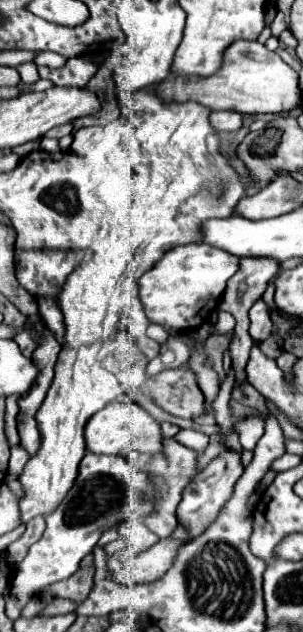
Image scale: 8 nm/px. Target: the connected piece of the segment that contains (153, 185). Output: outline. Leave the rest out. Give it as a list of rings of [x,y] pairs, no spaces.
[[[149,85],[133,95],[117,95],[115,99],[121,107],[121,115],[125,115],[130,125],[125,125],[125,129],[110,129],[109,138],[101,133],[101,141],[87,155],[79,155],[89,163],[91,179],[95,179],[97,197],[105,207],[105,213],[95,241],[87,247],[93,251],[93,259],[83,259],[83,265],[69,275],[63,291],[59,293],[67,327],[67,345],[59,353],[53,385],[37,411],[41,445],[19,475],[19,483],[25,489],[25,499],[19,501],[23,521],[47,515],[63,501],[73,487],[79,463],[85,455],[83,429],[87,419],[145,377],[147,357],[137,349],[135,335],[129,333],[133,331],[131,325],[149,326],[139,301],[139,277],[173,247],[203,242],[199,233],[201,225],[205,225],[207,219],[227,217],[233,213],[237,201],[245,195],[245,187],[241,185],[237,171],[229,165],[227,155],[221,151],[221,139],[209,123],[211,109],[195,101],[163,101],[155,87],[157,85]]]

